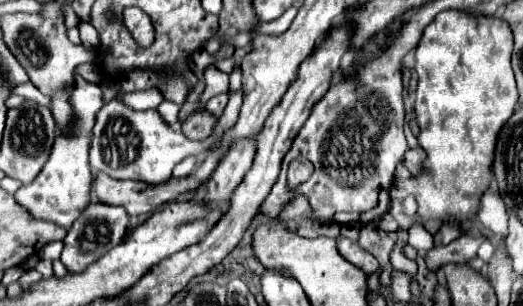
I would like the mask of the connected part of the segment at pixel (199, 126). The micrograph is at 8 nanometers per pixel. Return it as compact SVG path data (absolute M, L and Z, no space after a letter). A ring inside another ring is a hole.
M200 112L200 114L190 114L188 120L182 126L182 132L186 138L192 140L206 140L212 134L212 128L216 126L218 118L212 116L210 112Z

